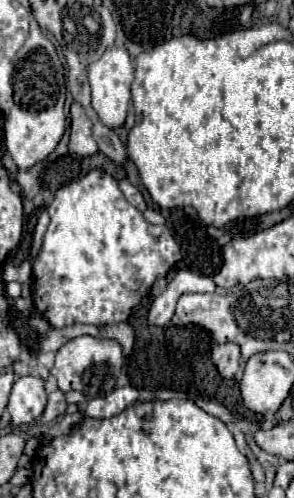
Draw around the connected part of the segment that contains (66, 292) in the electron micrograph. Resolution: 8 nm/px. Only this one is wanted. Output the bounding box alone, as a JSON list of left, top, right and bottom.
[33,169,181,329]

